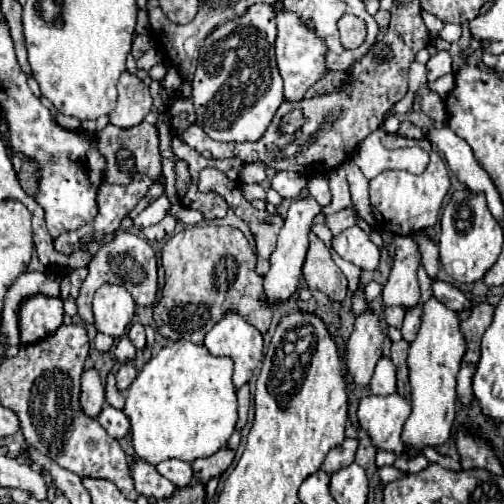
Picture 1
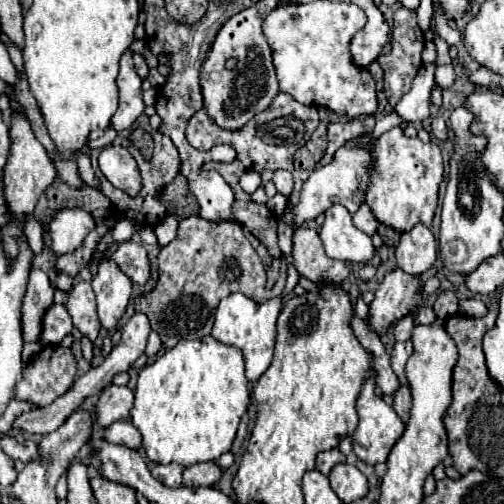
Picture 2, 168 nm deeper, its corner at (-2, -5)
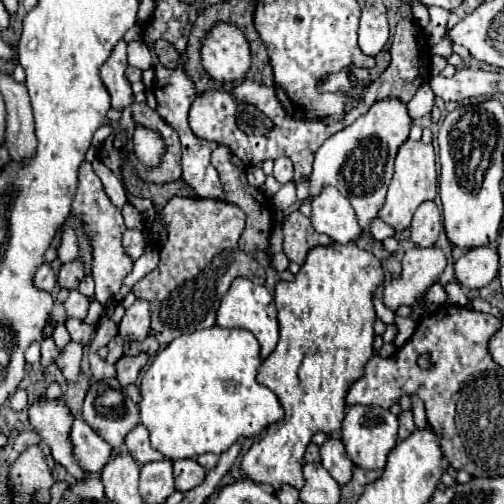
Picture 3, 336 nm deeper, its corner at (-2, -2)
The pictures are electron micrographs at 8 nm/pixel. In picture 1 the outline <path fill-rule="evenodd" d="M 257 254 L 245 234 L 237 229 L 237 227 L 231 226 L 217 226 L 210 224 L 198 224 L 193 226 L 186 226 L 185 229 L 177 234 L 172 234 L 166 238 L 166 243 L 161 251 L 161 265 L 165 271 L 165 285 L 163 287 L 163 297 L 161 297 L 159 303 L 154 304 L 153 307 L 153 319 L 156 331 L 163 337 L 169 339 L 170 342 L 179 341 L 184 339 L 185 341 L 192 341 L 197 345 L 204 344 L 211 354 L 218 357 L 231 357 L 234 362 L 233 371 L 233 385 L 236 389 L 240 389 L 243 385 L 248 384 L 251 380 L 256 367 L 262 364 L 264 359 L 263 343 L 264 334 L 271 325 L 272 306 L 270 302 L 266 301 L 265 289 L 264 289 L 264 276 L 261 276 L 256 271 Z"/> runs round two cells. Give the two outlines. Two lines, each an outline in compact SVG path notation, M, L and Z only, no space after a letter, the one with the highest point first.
M198 224L186 226L177 234L166 238L161 251L161 265L165 271L163 297L154 304L153 319L156 331L170 342L192 341L197 345L204 344L204 337L211 331L218 320L225 315L226 310L236 310L240 315L266 333L271 325L272 306L266 301L264 276L256 271L257 254L245 234L231 226Z
M226 310L225 315L218 320L211 331L204 337L204 345L211 354L218 357L231 357L234 362L233 385L240 389L251 380L256 367L262 364L264 359L263 343L264 333L257 329L257 326L251 325L236 310Z

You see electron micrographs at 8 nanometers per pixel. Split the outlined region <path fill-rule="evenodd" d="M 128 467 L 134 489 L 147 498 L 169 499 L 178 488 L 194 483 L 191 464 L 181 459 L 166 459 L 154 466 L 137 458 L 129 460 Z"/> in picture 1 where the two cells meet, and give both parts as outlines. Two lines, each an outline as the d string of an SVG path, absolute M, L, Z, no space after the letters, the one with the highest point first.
M140 458L131 459L128 467L131 479L133 479L134 489L140 495L147 498L155 497L157 500L169 499L178 490L175 483L160 475L156 466L147 461Z
M166 459L161 461L156 466L157 471L172 483L175 483L178 488L188 487L189 484L194 483L193 469L187 461L181 459Z

